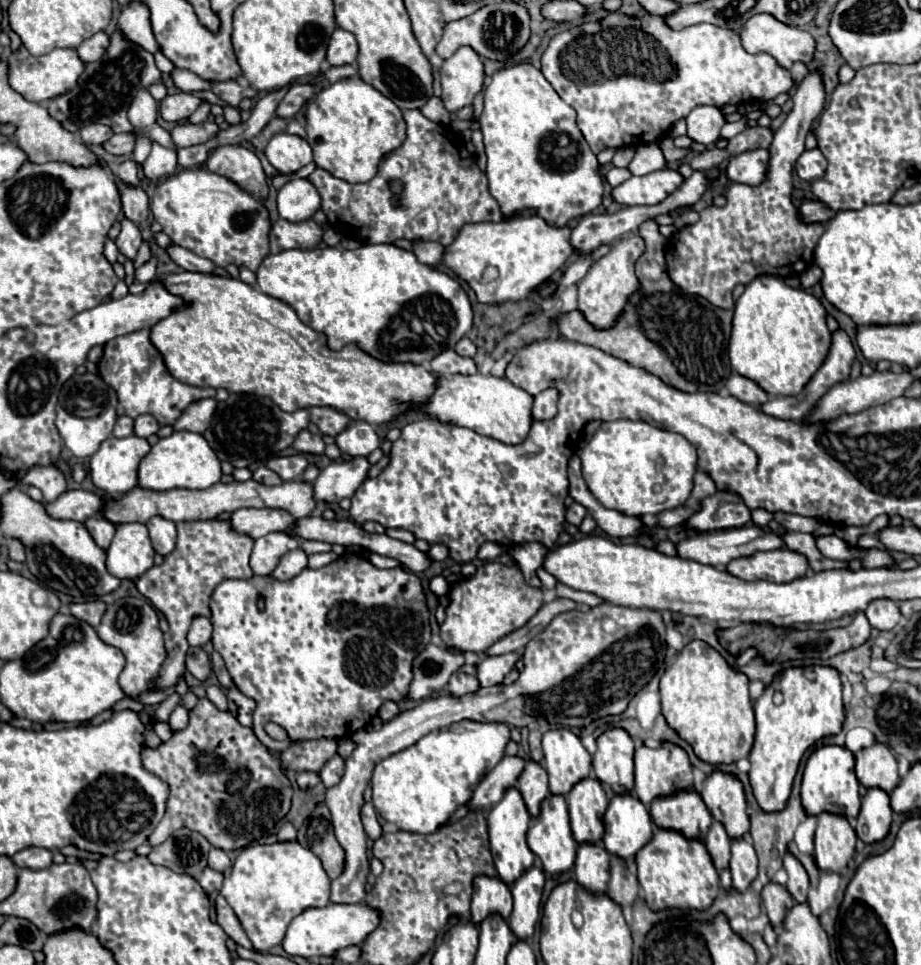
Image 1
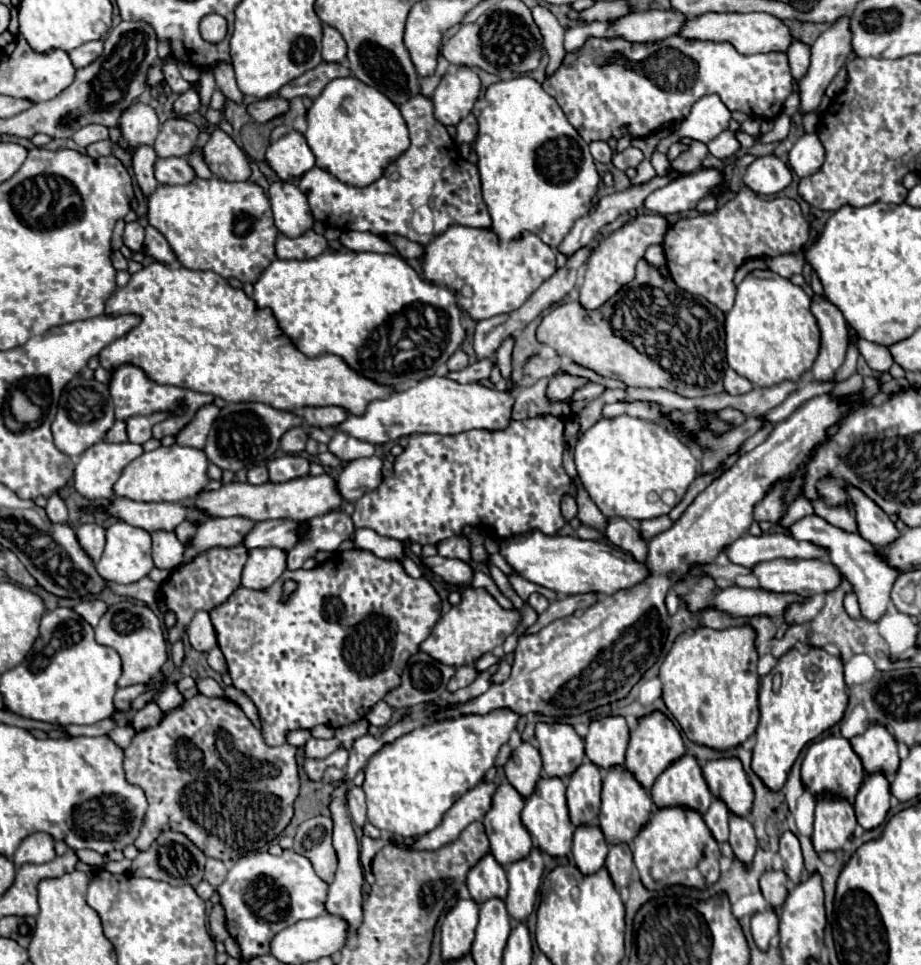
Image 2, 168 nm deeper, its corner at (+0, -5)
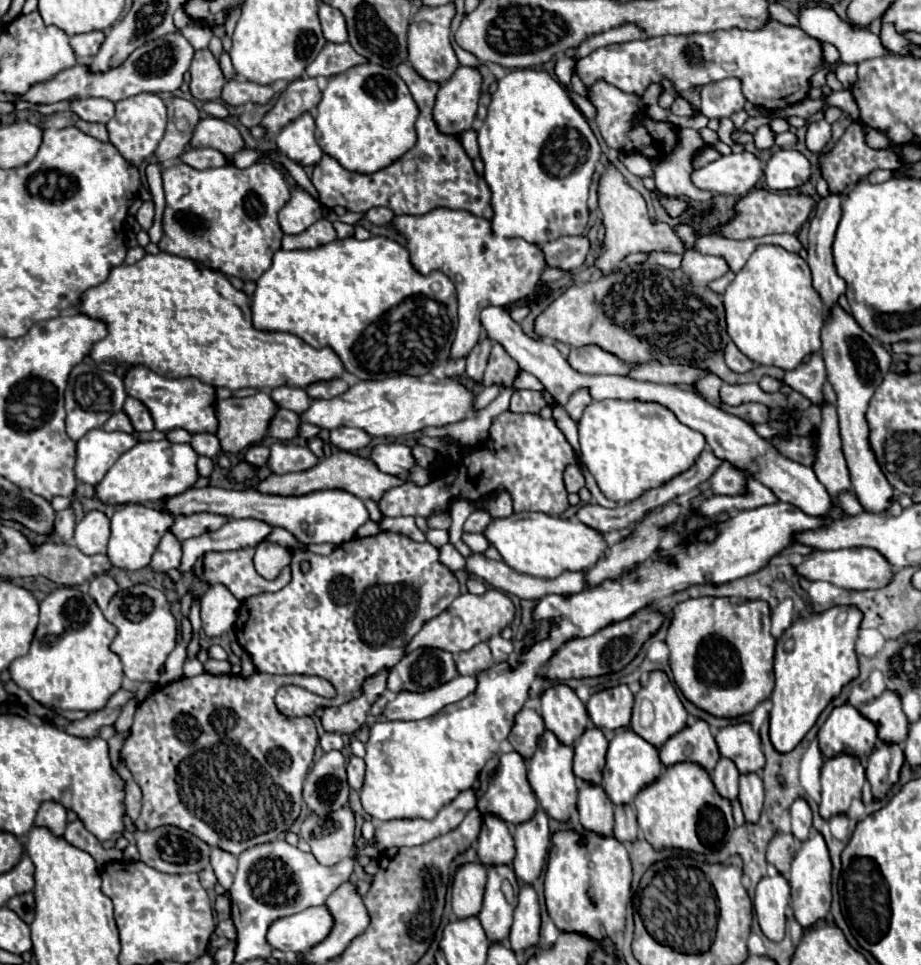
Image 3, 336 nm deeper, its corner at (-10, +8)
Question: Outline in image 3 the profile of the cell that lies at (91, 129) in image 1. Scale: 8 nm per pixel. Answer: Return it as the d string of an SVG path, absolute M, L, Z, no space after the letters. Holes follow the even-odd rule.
M85 98L85 100L71 100L63 102L65 110L75 112L81 120L87 122L101 122L107 124L111 120L111 114L115 114L115 104L105 98Z

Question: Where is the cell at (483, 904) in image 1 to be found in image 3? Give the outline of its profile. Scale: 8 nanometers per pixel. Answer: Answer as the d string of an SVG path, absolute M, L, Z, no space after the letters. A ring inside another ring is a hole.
M495 814L483 816L481 832L477 838L477 856L485 866L495 862L511 864L511 858L515 858L511 828Z

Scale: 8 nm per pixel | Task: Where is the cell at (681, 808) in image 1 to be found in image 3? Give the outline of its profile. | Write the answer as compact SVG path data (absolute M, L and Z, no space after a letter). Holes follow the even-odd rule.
M695 720L691 726L685 726L677 734L673 734L663 746L659 746L659 756L663 766L691 760L699 762L705 770L711 772L721 754L713 734L709 732L709 724L705 720Z

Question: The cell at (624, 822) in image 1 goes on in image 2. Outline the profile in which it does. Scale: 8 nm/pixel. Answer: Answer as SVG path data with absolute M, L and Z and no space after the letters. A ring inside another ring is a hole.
M613 767L607 773L603 773L603 793L601 793L601 813L599 813L599 827L607 839L609 845L621 845L631 843L639 831L647 825L655 809L655 803L635 779L629 775L625 767Z

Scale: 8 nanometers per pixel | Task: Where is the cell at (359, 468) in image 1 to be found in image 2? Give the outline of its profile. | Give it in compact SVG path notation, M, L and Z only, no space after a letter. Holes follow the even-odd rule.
M365 457L349 461L337 475L337 489L345 501L355 503L361 495L373 491L381 483L381 465L379 457Z

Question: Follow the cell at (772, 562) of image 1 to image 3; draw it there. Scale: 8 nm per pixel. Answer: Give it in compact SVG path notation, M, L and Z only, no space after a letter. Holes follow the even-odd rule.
M847 548L847 550L833 550L833 552L815 552L805 556L805 562L799 564L797 574L809 580L825 580L843 590L871 590L871 588L885 588L893 580L893 568L873 548Z

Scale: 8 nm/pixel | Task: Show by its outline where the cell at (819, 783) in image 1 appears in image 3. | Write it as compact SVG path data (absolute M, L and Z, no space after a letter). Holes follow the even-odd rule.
M847 702L831 710L817 738L825 758L839 754L839 750L855 750L855 754L863 758L875 748L877 726Z

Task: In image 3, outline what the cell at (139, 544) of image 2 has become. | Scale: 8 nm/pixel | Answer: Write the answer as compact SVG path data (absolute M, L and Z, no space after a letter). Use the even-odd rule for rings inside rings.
M123 504L115 510L111 518L111 540L107 548L107 558L111 566L123 570L141 570L149 566L151 554L157 550L161 536L171 528L171 514L155 508L147 508L143 504Z

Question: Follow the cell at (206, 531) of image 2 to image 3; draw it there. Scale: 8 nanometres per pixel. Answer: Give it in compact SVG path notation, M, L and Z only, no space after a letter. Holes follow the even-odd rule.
M207 512L189 514L189 516L179 514L179 516L173 516L173 526L169 532L173 532L177 540L187 540L207 530L217 530L219 526L223 526L223 522L227 522L227 518L219 514L207 514Z

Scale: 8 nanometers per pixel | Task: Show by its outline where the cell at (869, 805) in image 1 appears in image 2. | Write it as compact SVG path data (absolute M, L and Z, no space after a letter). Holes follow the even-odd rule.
M875 773L875 775L867 775L865 783L861 785L857 797L855 797L855 815L857 815L857 823L865 829L871 831L875 827L879 827L889 813L889 783L885 779L885 775Z

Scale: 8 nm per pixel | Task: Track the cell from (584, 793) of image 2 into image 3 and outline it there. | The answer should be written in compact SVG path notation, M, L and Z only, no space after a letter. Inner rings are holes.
M589 726L573 746L573 772L581 780L599 782L601 772L605 766L605 752L607 752L607 736L601 728Z

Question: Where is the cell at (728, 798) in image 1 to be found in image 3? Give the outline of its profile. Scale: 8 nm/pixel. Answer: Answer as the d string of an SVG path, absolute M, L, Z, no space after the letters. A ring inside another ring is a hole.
M749 722L729 724L715 734L721 756L731 758L739 772L759 772L765 766L761 738Z

